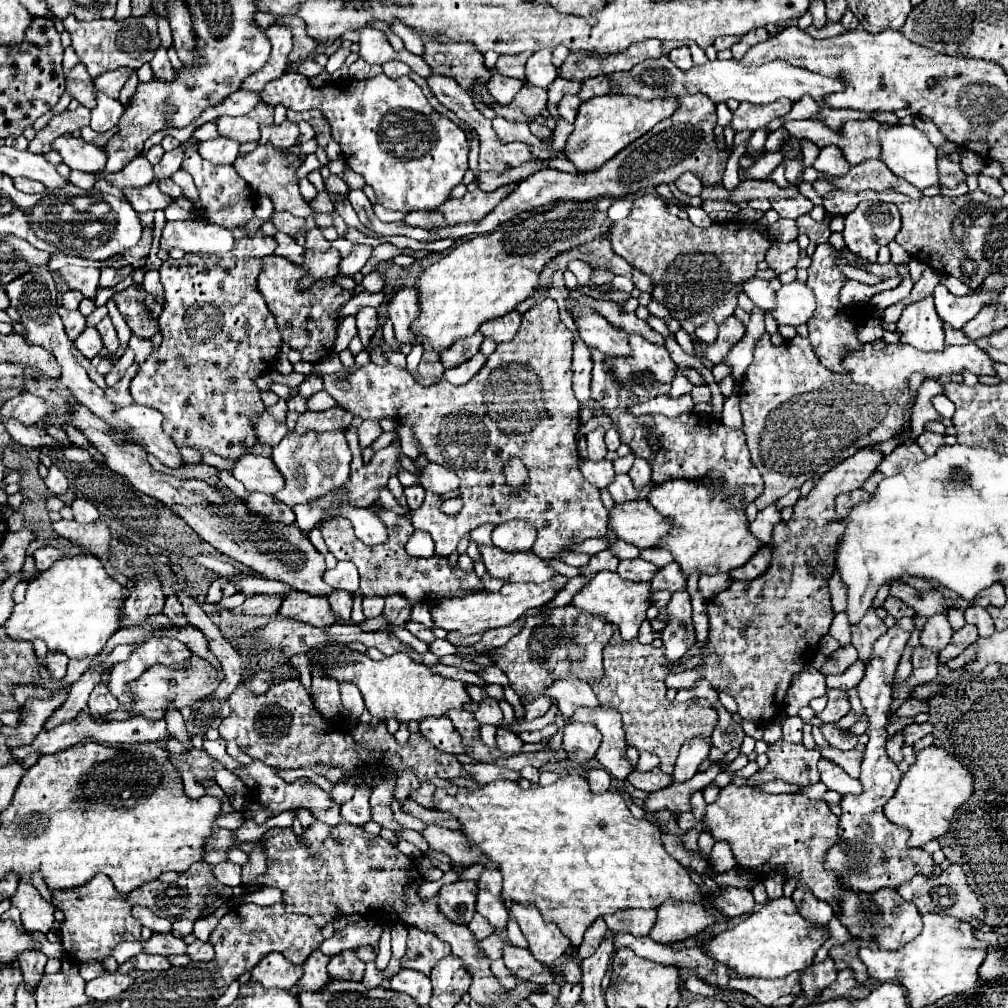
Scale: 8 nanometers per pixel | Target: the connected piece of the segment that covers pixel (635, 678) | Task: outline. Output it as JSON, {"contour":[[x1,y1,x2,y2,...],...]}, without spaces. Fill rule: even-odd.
{"contour":[[615,629,611,641,603,649,603,667,605,676,599,681,589,682,599,703,613,707,621,713,627,745,657,755,661,759,659,767,663,773,669,775,673,771,683,741,695,737,711,741,711,729,715,729,717,717,705,699,689,703,689,707,673,707,671,703,667,703,667,687,663,679,669,673,669,663,665,661,663,647,641,645,637,639,625,641]]}

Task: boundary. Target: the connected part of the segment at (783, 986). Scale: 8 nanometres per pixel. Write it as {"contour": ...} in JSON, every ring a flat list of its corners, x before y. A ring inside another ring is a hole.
{"contour":[[791,973,789,977,783,979,753,979,753,977,731,977,729,979,731,989,739,989,743,993,753,995,759,1003,771,1007,781,995,787,993,801,993,801,983,799,983,799,973]]}

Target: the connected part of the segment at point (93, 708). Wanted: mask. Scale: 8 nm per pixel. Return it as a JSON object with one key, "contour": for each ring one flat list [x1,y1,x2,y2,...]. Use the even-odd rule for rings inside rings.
{"contour":[[97,685,89,697,89,711,93,715,103,715,107,711,115,711,119,707,119,701,115,701,115,697,111,697,109,685]]}

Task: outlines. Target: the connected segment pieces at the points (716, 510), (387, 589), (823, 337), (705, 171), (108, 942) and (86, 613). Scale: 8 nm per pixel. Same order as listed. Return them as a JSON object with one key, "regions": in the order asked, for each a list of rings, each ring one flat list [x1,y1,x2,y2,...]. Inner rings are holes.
{"regions":[[[671,479,653,487,647,495,649,505,671,521,671,531,661,537,657,547,675,557,675,563,685,577,691,573,729,573,735,567,745,565,761,547,761,541,755,539,747,527,749,521,745,511,739,509,739,497,725,497,707,485,709,483,701,481,691,483,685,479]],[[379,509,377,513,379,513,379,519,387,525,387,541,383,545,373,545,373,547,363,545,363,541,355,537,351,529,351,521,347,521,345,517,327,519,321,525,323,539,329,551,337,557,337,561,351,561,357,565,359,577,361,577,361,593,365,597,375,597,375,595,387,597,387,595,399,593,407,597,411,603,431,605,435,601,441,601,443,597,465,597,469,591,475,591,481,587,481,579,475,575,475,571,465,573,459,567,451,569,447,565,447,559,441,559,437,555,429,559,407,555,405,543,413,533,411,521,387,509]],[[819,243,817,245,817,251,813,253,813,263,809,267,809,279,807,279,807,285,813,289,815,297,817,297,817,309,815,313,811,315,811,319,807,321,807,327,809,327,809,341,813,345,813,351,815,355,819,357,819,361,829,369,829,371,835,371,835,373,845,373,845,367,843,367,843,359,847,353,853,353,855,349,861,349,863,343,859,341,857,337,857,331,859,331,859,325,863,325,863,321,869,317,869,315,851,315,847,313,847,309,843,309,841,301,839,301,839,291,841,287,845,285,847,277,845,273,839,269,839,261,845,263,845,265,853,265,841,251,837,251,831,243]],[[683,95,677,99,679,107,677,111,659,121,651,131,647,131,639,141,633,141,619,151,611,161,603,165,603,169,597,169,595,173,563,173,557,169,539,169,527,179,519,183,519,187,507,195,487,217,475,223,461,223,453,227,435,229,437,237,471,237,471,235,483,235,493,233,501,223,513,219,515,215,523,211,531,211,535,207,551,205,551,201,595,201,601,197,637,197,641,193,653,191,657,185,665,183,671,185,683,171,693,171,703,179,703,185,715,185,721,183,723,171,725,171,725,155,717,151,713,129,717,125,717,113,715,105,707,95]],[[95,875,93,881,89,881,83,887,67,889,67,891,55,891,53,901,57,909,63,911,65,919,61,923,61,945,67,955,75,957,81,963,87,961,103,961,107,955,111,955,111,949,119,941,139,941,141,939,141,923,135,921,131,915,131,905,117,893,117,889,111,885,111,879,107,875]],[[67,555,29,583,25,601,13,607,3,627,15,641,25,639,33,643,41,639,53,653,61,651,69,659,93,659,119,629,119,607,127,595,129,591,121,589,121,585,105,573,97,557]]]}

